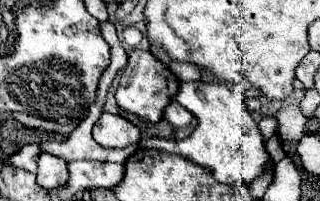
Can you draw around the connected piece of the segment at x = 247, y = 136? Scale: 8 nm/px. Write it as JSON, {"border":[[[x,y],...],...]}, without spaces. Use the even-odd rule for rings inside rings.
{"border":[[[187,81],[181,83],[179,93],[175,99],[191,111],[191,115],[199,121],[191,137],[181,141],[159,141],[159,139],[147,139],[143,141],[143,147],[153,147],[159,151],[175,153],[185,159],[191,159],[199,165],[207,165],[213,171],[213,177],[219,183],[235,185],[243,181],[255,181],[269,161],[269,153],[265,149],[263,137],[257,129],[257,123],[253,121],[245,101],[237,99],[233,91],[225,83],[205,83],[205,81]]]}

